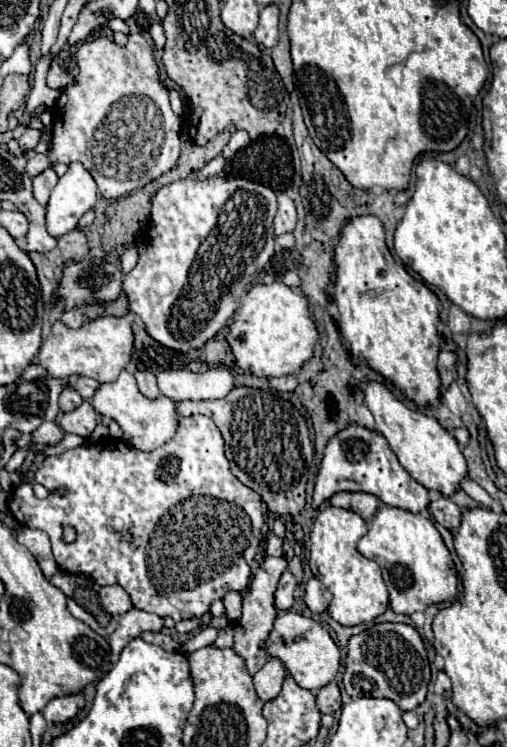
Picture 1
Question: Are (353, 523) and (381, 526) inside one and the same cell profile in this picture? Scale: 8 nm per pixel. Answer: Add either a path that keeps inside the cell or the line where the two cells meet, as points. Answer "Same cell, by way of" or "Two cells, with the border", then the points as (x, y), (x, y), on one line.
Two cells, with the border (368, 525), (368, 533), (358, 541), (357, 548), (364, 557), (377, 561), (378, 565), (382, 568), (383, 578), (389, 593), (389, 606)

